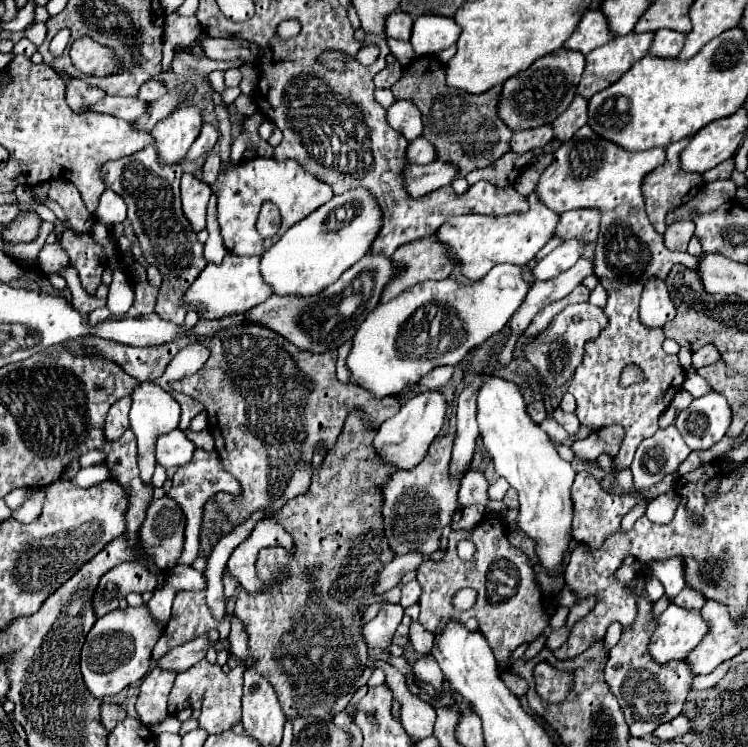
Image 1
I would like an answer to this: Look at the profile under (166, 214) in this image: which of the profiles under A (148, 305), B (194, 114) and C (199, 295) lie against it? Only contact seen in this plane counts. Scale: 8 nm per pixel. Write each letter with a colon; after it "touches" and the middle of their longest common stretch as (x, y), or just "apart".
A: touches (156, 300)
B: touches (161, 158)
C: touches (190, 286)

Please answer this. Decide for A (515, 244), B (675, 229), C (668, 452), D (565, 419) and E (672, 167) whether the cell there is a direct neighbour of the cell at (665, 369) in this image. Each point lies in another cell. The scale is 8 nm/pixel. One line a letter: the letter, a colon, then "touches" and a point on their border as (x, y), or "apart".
A: touches (545, 203)
B: touches (668, 248)
C: touches (638, 444)
D: touches (578, 418)
E: touches (645, 197)

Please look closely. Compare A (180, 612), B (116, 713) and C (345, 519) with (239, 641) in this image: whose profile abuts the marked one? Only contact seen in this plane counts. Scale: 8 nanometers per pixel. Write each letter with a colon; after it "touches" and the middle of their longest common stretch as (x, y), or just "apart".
A: touches (229, 624)
B: apart
C: touches (245, 630)

